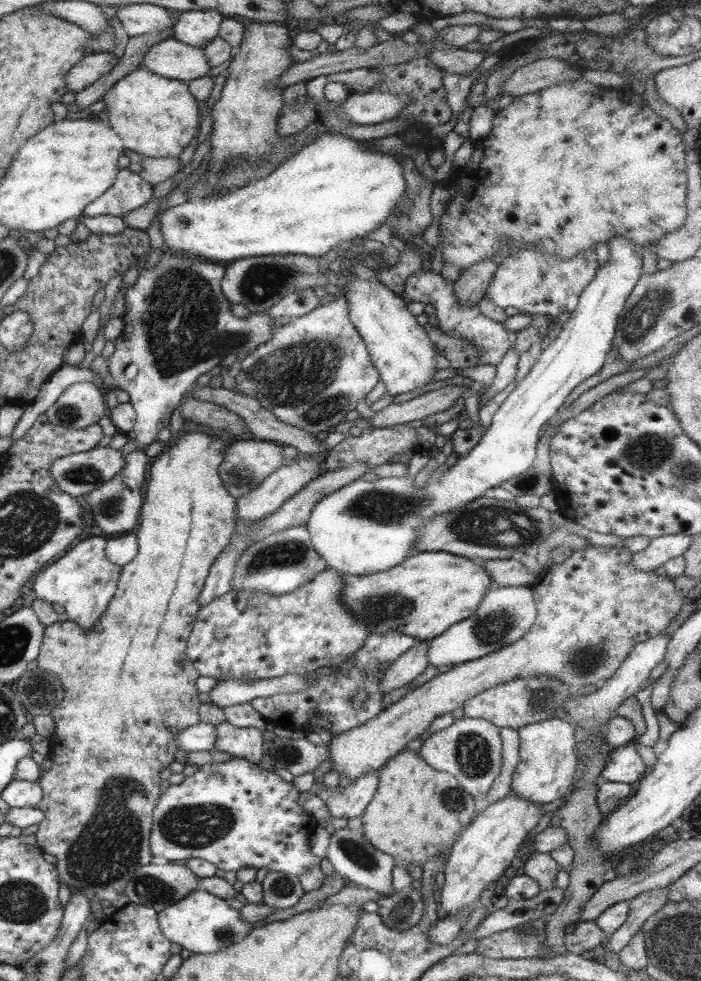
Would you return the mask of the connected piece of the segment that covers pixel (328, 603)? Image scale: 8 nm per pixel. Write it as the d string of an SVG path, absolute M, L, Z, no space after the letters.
M330 570L319 572L295 591L276 596L231 588L226 594L200 607L187 642L189 661L194 663L200 676L211 676L218 681L230 678L271 679L286 674L304 677L322 666L341 666L365 645L371 635L368 626L349 611L342 598L343 590L343 576Z

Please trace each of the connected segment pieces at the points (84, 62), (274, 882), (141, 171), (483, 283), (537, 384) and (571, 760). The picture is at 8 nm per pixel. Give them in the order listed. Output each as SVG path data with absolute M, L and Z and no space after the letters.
M92 52L86 55L66 75L67 87L70 91L80 92L94 84L100 77L108 75L119 62L114 53Z
M270 871L261 885L263 904L275 909L294 906L305 894L299 877L288 873Z
M126 148L124 155L130 158L129 169L153 186L162 184L180 171L178 158L152 158L128 151Z
M492 259L480 261L466 269L462 277L454 282L454 296L460 306L478 306L486 296L490 283L494 279L497 266Z
M614 235L607 242L607 246L610 250L608 262L601 268L597 268L594 280L581 293L577 308L564 323L562 332L552 343L544 345L537 363L500 406L492 418L489 429L470 452L458 458L457 462L446 469L442 475L436 476L430 473L422 487L416 487L416 482L408 474L380 477L375 481L360 478L326 495L314 505L305 526L309 530L314 550L327 562L327 566L350 576L366 576L402 564L408 556L415 553L414 545L416 545L419 526L423 526L427 520L435 518L437 514L455 512L465 504L487 496L487 493L491 493L494 488L519 477L532 466L537 455L538 432L542 425L556 416L558 409L564 405L575 386L596 374L606 364L607 353L612 350L618 317L633 288L644 274L642 257L634 251L636 245L632 241L625 236Z
M554 717L518 729L520 737L520 763L512 774L511 791L524 800L536 803L553 803L571 789L579 758L576 754L578 735L574 726Z

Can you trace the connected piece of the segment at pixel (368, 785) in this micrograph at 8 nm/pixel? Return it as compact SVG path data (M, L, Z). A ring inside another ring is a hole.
M378 771L366 772L360 778L349 781L339 788L336 796L325 803L334 818L361 818L378 789Z

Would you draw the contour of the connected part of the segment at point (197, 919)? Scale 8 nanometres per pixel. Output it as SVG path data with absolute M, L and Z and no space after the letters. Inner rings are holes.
M198 890L159 912L159 927L170 942L179 944L193 954L210 954L229 945L238 944L248 936L252 923L242 920L240 913L230 907L226 900Z

